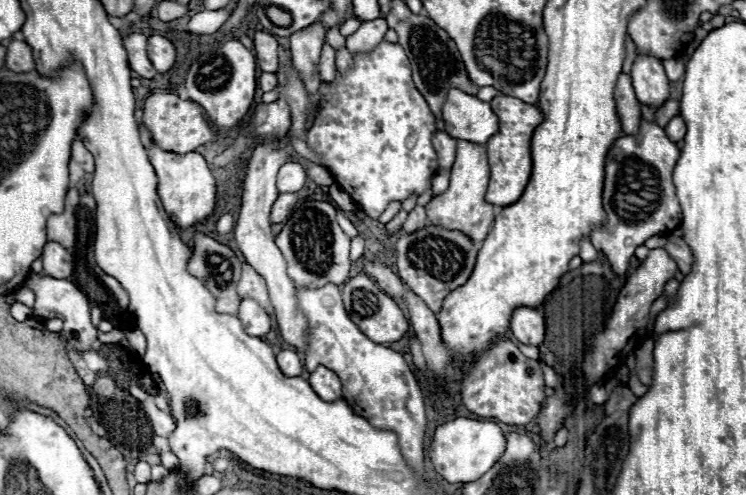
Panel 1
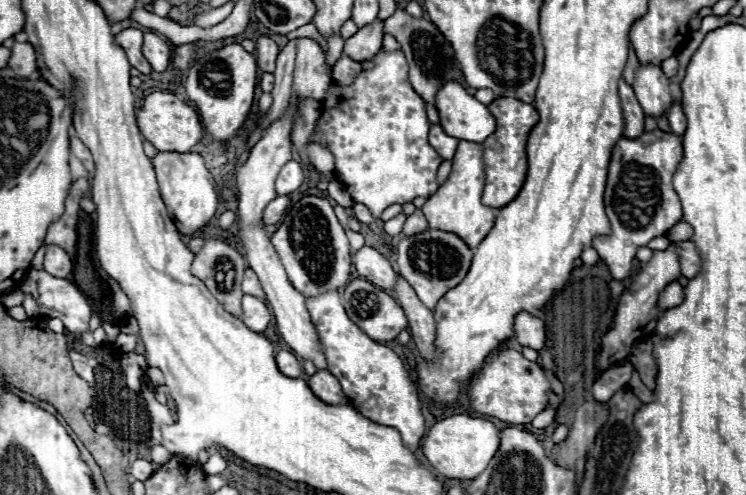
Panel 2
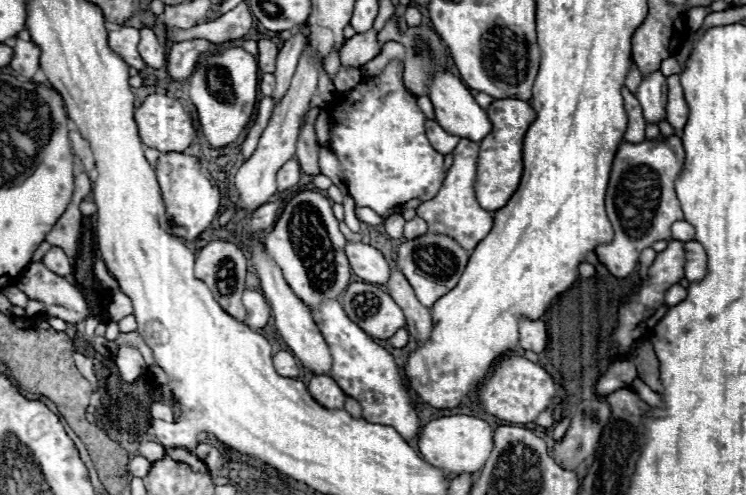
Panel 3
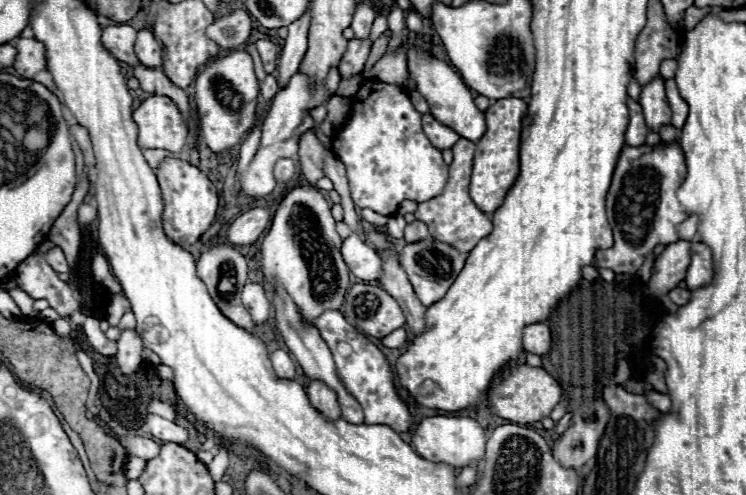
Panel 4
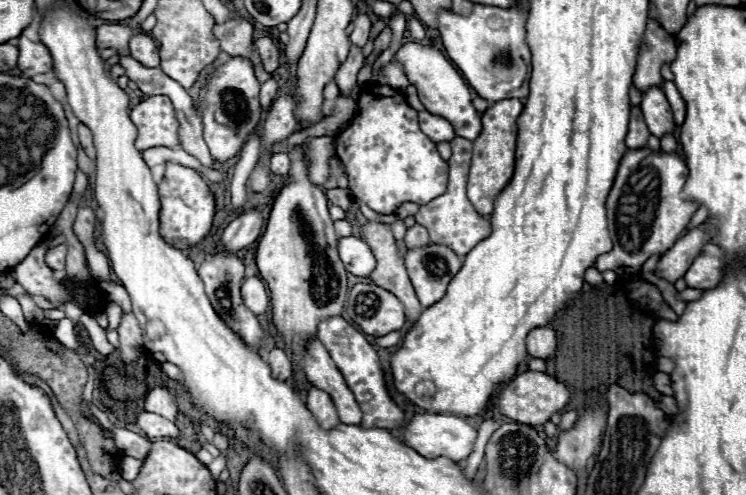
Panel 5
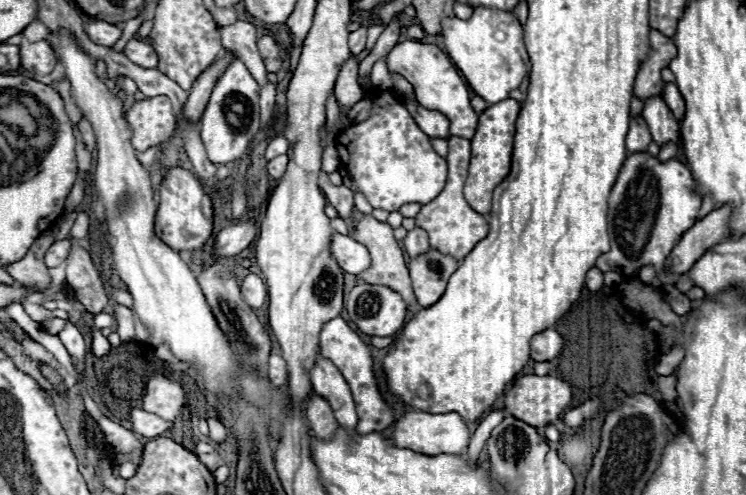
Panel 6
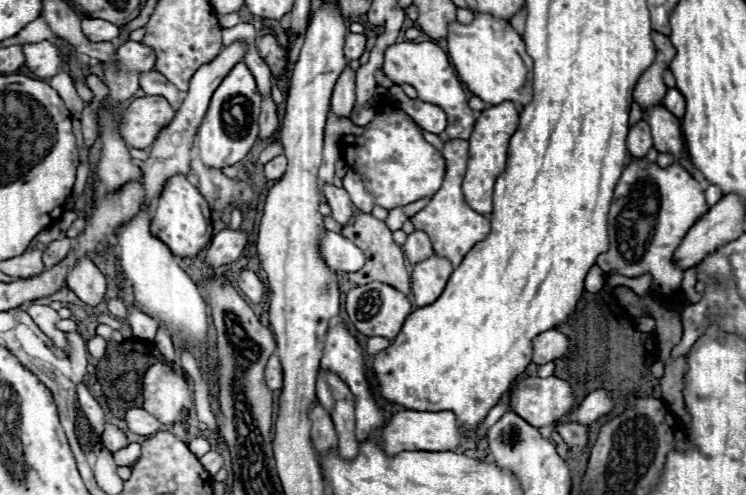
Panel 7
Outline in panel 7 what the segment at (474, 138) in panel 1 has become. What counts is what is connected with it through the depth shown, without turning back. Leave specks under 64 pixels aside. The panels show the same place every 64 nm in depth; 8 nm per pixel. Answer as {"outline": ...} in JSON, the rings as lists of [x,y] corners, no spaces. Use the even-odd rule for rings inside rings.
{"outline":[[[432,42],[390,44],[384,50],[384,68],[382,70],[396,86],[412,84],[418,90],[418,98],[422,102],[432,102],[432,104],[440,106],[448,114],[448,126],[440,134],[442,142],[456,140],[456,138],[468,140],[468,136],[472,134],[472,128],[474,128],[474,112],[468,108],[468,100],[464,96],[464,88],[458,82],[456,70],[448,62],[448,56],[446,56],[444,50],[440,50]]]}

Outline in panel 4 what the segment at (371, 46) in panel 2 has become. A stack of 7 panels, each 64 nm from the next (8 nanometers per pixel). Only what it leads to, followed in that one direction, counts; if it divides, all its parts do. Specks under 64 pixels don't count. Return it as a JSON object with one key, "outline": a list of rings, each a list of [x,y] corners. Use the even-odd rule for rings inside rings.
{"outline":[[[350,40],[348,50],[338,66],[340,78],[348,80],[348,78],[360,74],[368,60],[368,54],[370,54],[370,40]]]}

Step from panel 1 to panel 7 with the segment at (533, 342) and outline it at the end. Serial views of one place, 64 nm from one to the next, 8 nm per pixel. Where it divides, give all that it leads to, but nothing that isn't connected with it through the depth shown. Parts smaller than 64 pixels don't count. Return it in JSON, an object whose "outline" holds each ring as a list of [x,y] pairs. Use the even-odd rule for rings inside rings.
{"outline":[[[546,330],[534,338],[534,364],[546,364],[568,354],[568,338],[558,330]]]}

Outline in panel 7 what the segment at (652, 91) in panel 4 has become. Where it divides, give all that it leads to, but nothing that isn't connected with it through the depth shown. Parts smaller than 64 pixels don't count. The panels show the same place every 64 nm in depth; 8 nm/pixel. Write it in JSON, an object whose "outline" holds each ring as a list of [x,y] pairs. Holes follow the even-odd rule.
{"outline":[[[656,106],[646,114],[646,120],[652,128],[654,148],[662,154],[668,152],[674,158],[682,158],[686,154],[684,136],[680,132],[680,118],[668,112],[664,106]]]}

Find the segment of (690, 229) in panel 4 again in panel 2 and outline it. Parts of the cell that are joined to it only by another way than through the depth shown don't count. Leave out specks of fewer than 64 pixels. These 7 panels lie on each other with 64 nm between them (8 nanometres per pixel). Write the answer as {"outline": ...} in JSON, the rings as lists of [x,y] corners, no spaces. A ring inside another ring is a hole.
{"outline":[[[678,222],[674,224],[674,228],[668,230],[668,238],[672,242],[684,242],[684,240],[690,240],[690,236],[692,236],[692,226],[684,222]]]}

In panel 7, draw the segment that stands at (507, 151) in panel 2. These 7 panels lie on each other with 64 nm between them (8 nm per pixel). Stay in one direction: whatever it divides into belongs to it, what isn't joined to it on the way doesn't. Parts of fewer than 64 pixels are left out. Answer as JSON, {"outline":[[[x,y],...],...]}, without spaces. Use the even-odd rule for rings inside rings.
{"outline":[[[502,102],[498,106],[492,106],[488,110],[482,110],[472,136],[468,138],[470,144],[470,160],[468,160],[468,170],[464,176],[464,196],[466,202],[472,210],[476,210],[478,214],[490,214],[492,212],[492,190],[494,190],[494,182],[498,178],[498,174],[506,168],[506,150],[508,150],[508,142],[510,136],[516,132],[518,128],[518,110],[512,102]]]}

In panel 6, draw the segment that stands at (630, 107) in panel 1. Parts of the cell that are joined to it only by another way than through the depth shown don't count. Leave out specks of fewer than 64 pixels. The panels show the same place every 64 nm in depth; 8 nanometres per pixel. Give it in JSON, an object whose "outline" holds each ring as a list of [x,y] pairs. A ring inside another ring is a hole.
{"outline":[[[642,116],[632,118],[630,130],[626,136],[628,152],[644,152],[650,142],[652,142],[652,136],[650,136],[650,130],[648,130],[648,124],[644,122],[644,118]]]}

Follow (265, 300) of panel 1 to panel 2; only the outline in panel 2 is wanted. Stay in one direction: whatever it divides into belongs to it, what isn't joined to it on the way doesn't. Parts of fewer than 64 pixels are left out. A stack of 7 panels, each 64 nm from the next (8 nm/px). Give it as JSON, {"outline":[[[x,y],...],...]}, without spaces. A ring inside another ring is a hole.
{"outline":[[[248,268],[246,274],[244,274],[242,290],[244,290],[244,294],[252,294],[252,296],[258,296],[258,298],[262,298],[262,300],[266,298],[266,296],[264,296],[264,290],[262,290],[258,278],[256,278],[256,274],[254,274],[250,268]]]}

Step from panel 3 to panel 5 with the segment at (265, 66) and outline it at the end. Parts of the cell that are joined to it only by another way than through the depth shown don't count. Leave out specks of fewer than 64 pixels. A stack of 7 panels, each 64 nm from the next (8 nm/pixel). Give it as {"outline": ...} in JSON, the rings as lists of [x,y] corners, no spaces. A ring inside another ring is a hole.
{"outline":[[[260,38],[260,40],[256,40],[256,48],[260,52],[264,70],[274,72],[280,66],[280,50],[278,50],[278,46],[270,38]]]}

